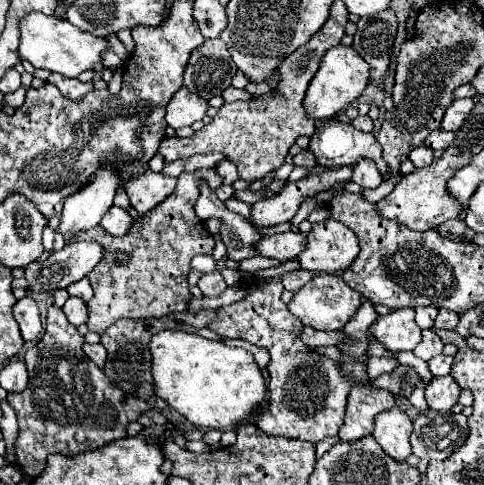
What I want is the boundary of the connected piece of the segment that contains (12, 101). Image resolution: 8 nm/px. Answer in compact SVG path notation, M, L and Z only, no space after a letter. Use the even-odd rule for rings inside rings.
M20 86L16 92L4 96L4 104L10 104L14 108L20 108L20 104L24 104L24 100L26 100L26 88L24 86Z

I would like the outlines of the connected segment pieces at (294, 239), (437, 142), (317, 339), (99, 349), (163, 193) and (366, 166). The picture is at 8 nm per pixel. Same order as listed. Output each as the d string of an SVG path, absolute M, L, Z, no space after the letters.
M284 232L268 238L260 238L256 242L256 252L266 258L278 258L278 260L290 260L296 258L306 244L306 236L302 232Z
M436 130L436 132L432 132L430 136L428 136L428 140L424 142L428 148L432 148L432 150L438 150L438 148L442 148L442 150L446 150L450 144L452 144L452 140L456 138L456 132L446 132L446 130Z
M304 326L300 330L298 338L306 346L334 346L336 340L344 340L344 334L342 332L322 332L322 330L314 330L310 326Z
M84 344L82 346L82 350L84 350L84 354L96 364L96 366L104 366L104 362L106 362L106 352L104 352L104 346L102 344Z
M150 170L134 180L124 182L124 190L130 198L130 204L140 214L148 212L152 206L158 206L168 194L172 194L174 188L176 188L176 178L156 174Z
M360 160L360 164L354 164L354 176L352 182L356 182L362 188L378 188L382 182L382 174L378 172L376 164L372 160Z

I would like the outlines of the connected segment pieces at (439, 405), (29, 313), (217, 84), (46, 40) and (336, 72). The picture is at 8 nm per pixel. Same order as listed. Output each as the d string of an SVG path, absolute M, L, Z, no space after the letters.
M440 376L428 382L426 386L426 402L434 412L450 412L450 408L458 402L460 386L452 376Z
M26 296L26 298L22 298L22 300L18 300L18 302L14 304L12 312L14 312L14 318L16 318L18 326L20 326L22 338L24 338L26 342L36 340L36 338L40 336L40 330L42 330L40 312L38 312L36 302L34 302L30 296Z
M220 38L206 40L188 60L184 86L204 100L210 100L230 86L236 70L238 68L232 64L226 44Z
M32 12L20 22L20 34L22 36L20 36L18 54L22 60L32 62L34 68L46 68L66 78L78 78L84 70L94 68L94 64L102 62L102 56L108 50L106 38L92 36L68 24L66 20L58 20L54 16L46 16L40 12Z
M336 46L324 54L320 70L314 74L304 98L306 116L312 120L326 120L344 110L350 102L354 102L368 84L368 64L360 58L360 54L352 46Z

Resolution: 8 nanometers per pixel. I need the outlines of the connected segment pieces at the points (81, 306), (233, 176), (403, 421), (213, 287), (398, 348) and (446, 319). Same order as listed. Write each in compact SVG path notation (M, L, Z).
M70 296L68 300L66 300L66 304L64 304L64 314L66 314L66 318L70 320L70 324L74 324L74 326L80 326L82 322L86 322L86 302L84 300L80 300L80 298L74 298L74 296Z
M226 158L216 164L216 172L222 176L222 182L224 182L224 184L232 184L234 180L238 180L238 170L236 170L236 166L234 166L230 160L226 160Z
M394 406L392 410L380 412L380 416L376 416L376 428L372 436L376 438L380 448L396 462L406 462L406 458L412 454L410 434L412 420L406 416L404 410Z
M210 272L210 274L202 274L200 278L200 290L204 296L218 296L226 290L226 282L222 278L220 272Z
M402 308L394 310L388 316L380 316L376 324L372 324L372 336L392 354L414 350L414 346L422 340L422 330L414 320L414 310Z
M440 310L438 312L438 316L436 316L436 324L434 324L434 328L444 328L444 330L454 330L456 328L456 324L458 324L458 320L460 320L460 316L456 314L456 312L450 312L450 310Z

